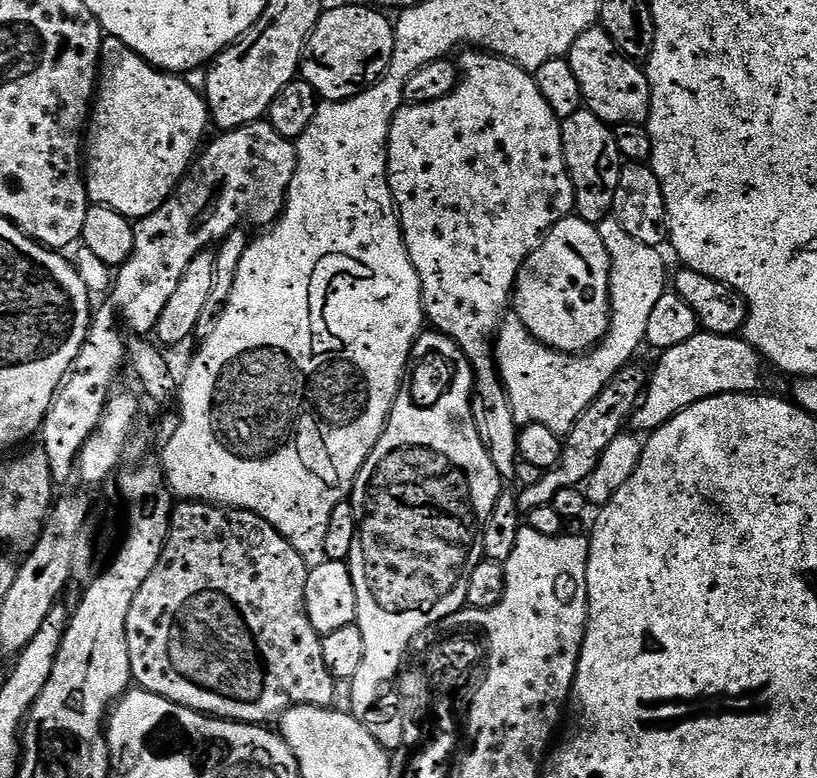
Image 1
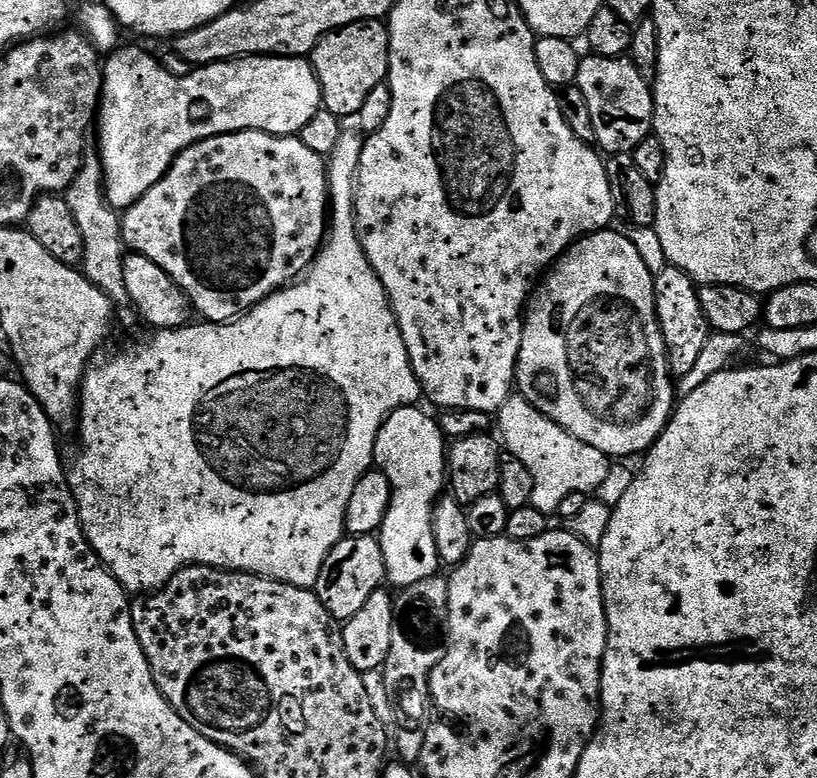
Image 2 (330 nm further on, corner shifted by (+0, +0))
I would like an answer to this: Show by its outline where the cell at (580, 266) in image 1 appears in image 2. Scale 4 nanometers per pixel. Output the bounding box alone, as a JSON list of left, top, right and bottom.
[516,230,678,458]

